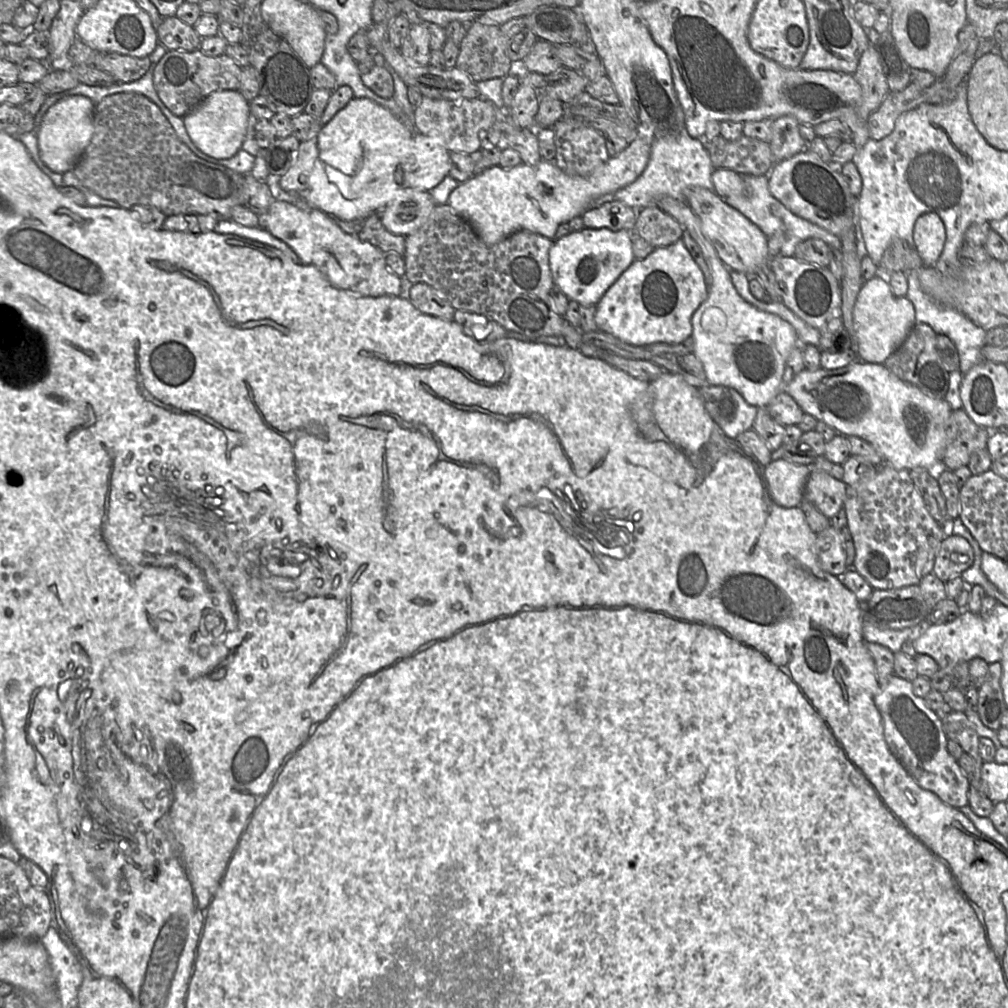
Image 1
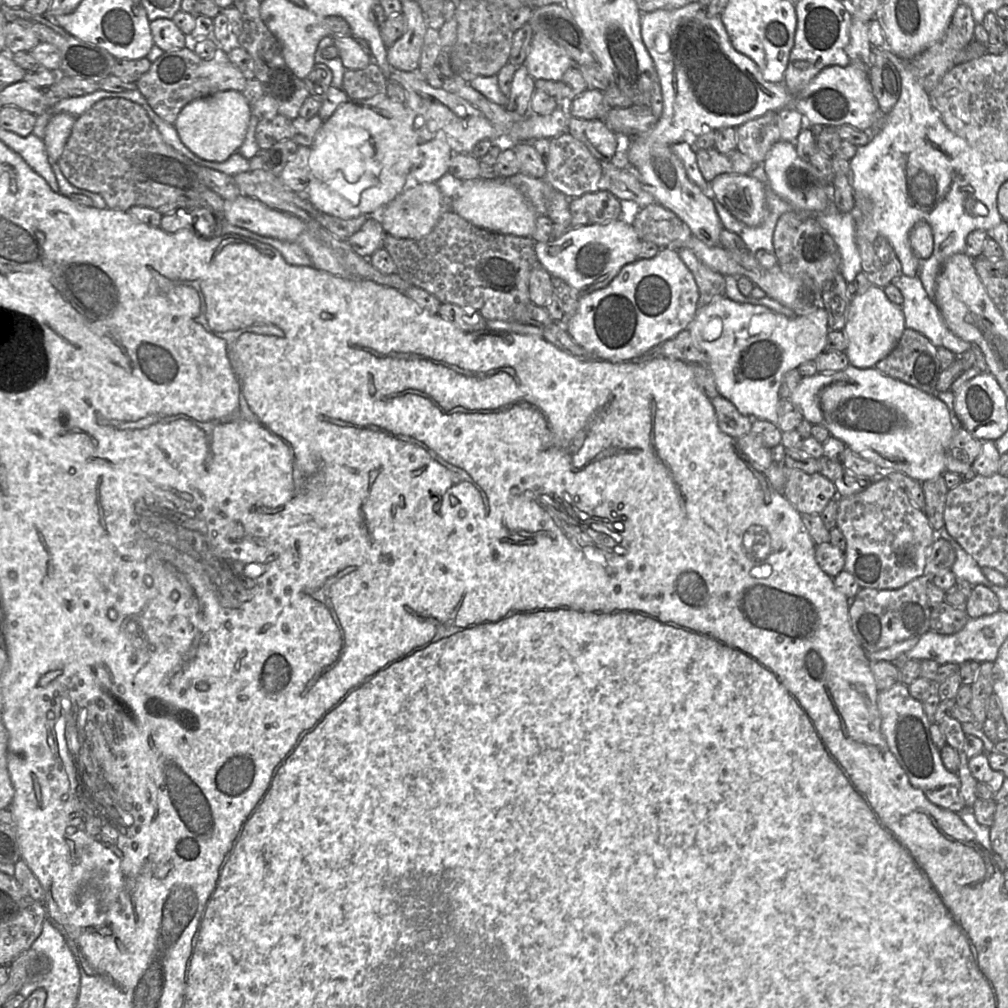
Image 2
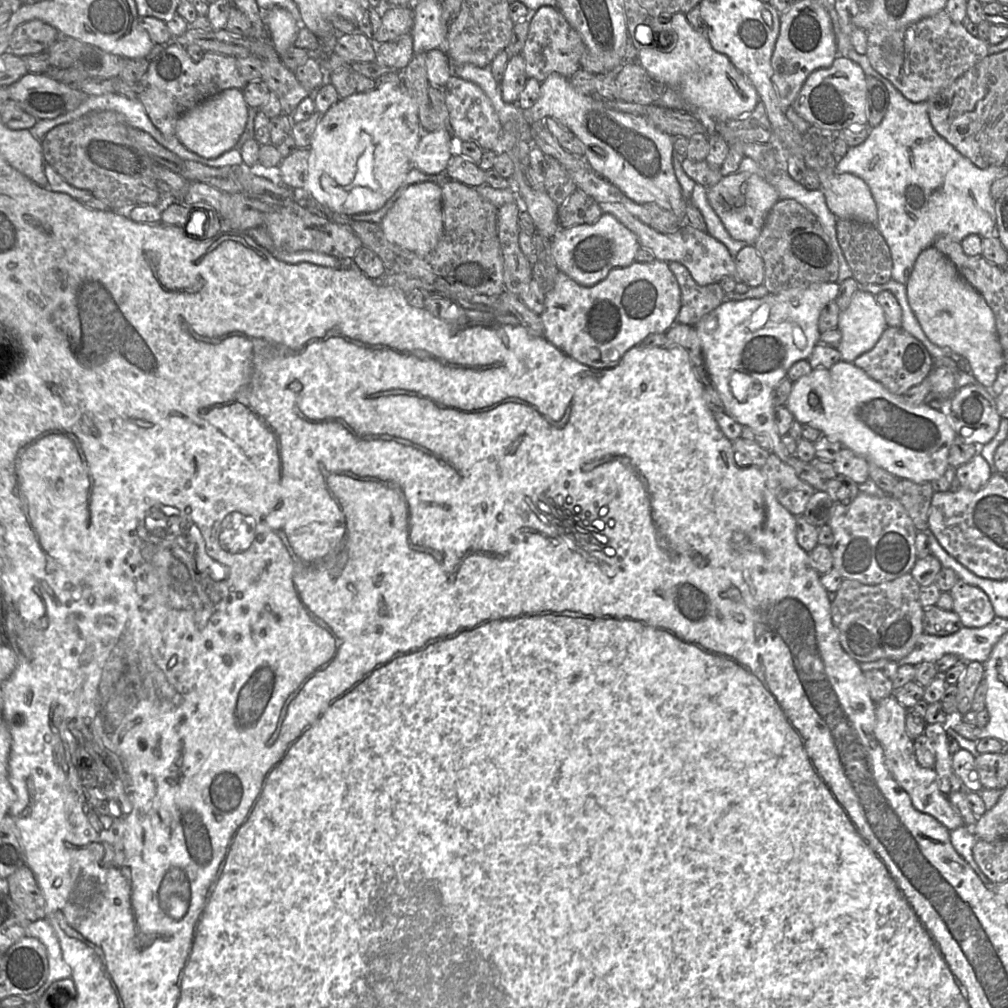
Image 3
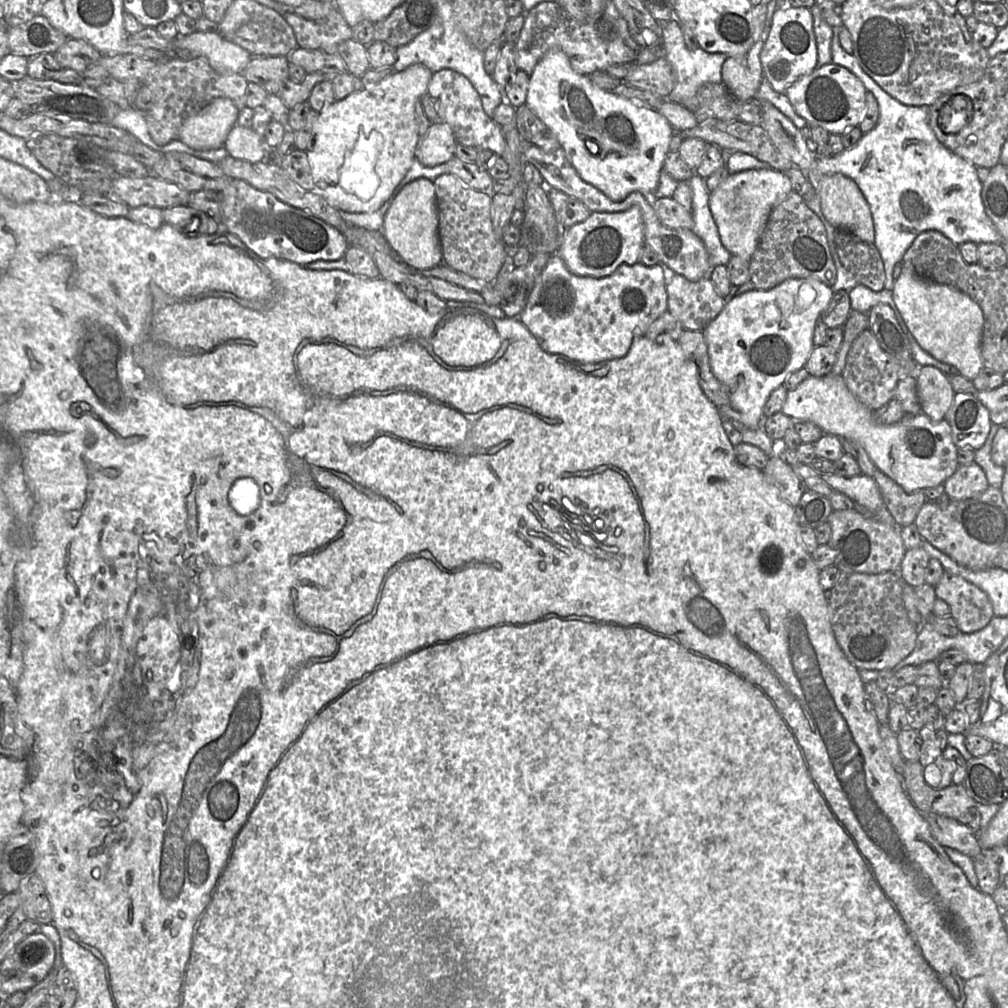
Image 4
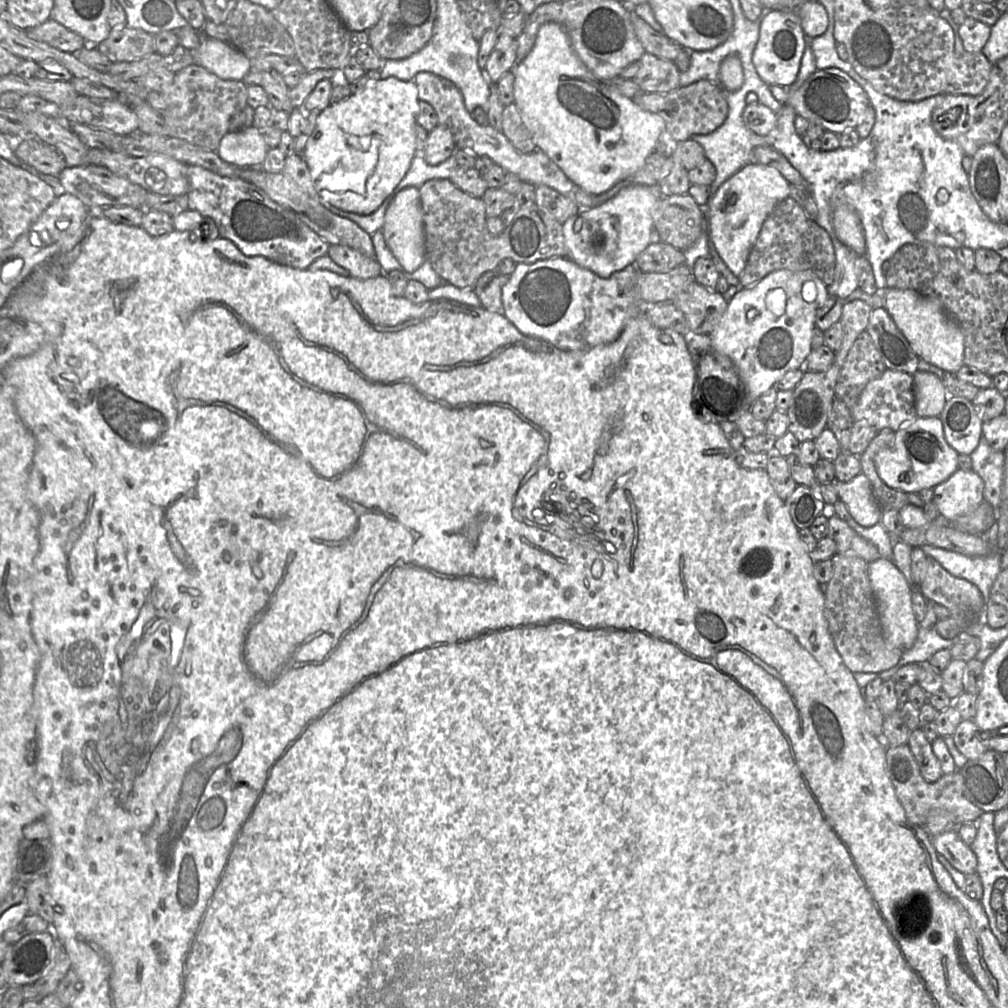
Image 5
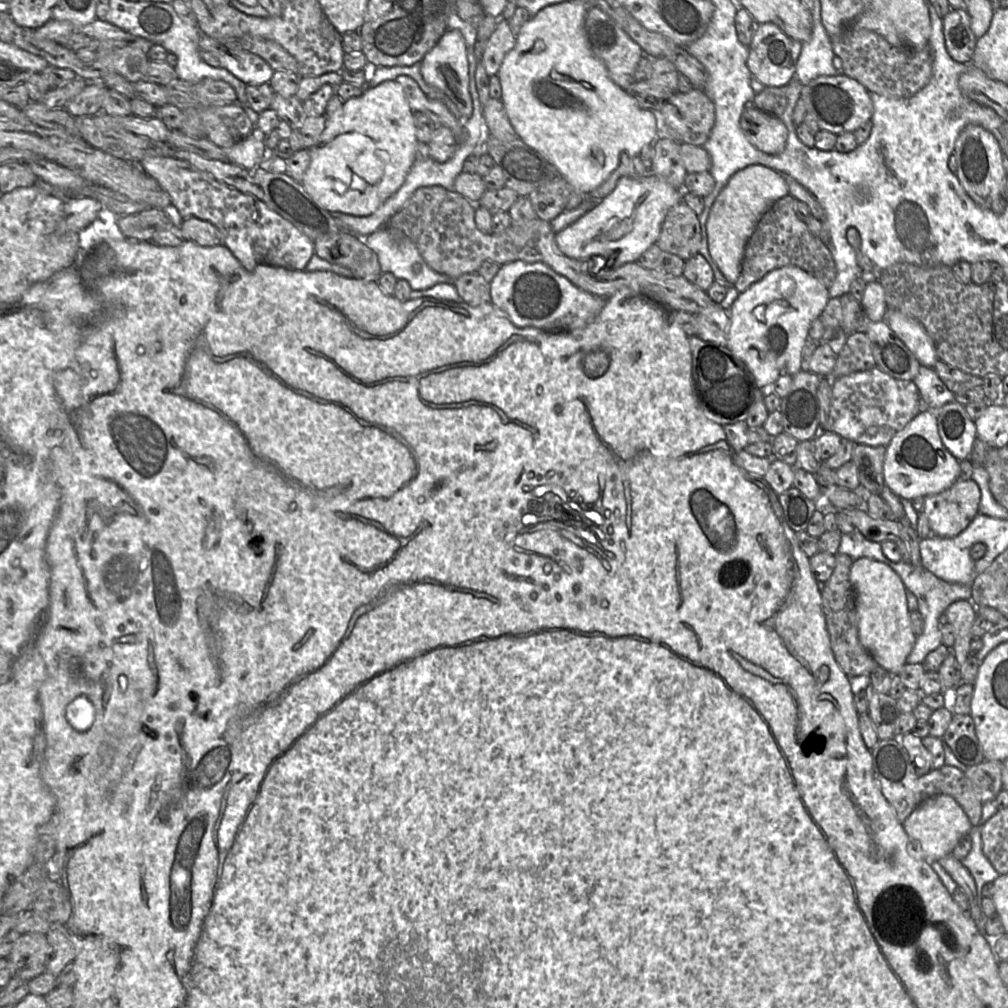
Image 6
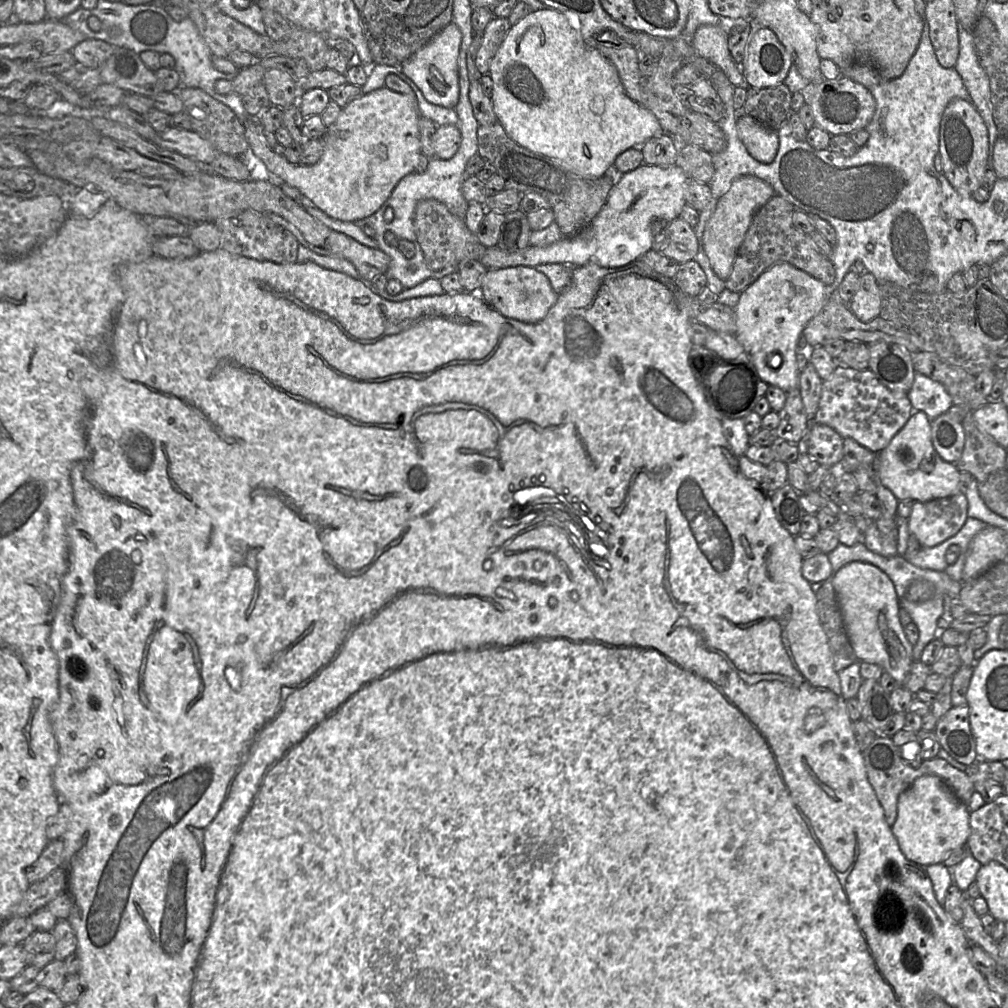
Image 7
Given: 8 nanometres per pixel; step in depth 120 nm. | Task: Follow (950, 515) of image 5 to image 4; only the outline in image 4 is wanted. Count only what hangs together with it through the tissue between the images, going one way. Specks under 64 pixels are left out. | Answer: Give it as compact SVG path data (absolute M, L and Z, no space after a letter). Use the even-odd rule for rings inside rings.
M977 463L959 465L944 482L944 492L950 500L964 500L984 492L989 484L984 470Z

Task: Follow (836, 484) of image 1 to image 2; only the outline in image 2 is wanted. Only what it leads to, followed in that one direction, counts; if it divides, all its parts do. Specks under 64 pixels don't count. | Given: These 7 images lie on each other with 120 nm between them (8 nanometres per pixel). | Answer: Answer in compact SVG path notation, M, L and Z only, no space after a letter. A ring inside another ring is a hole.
M786 467L786 483L781 493L800 514L820 514L836 491L834 482L820 473L807 474Z

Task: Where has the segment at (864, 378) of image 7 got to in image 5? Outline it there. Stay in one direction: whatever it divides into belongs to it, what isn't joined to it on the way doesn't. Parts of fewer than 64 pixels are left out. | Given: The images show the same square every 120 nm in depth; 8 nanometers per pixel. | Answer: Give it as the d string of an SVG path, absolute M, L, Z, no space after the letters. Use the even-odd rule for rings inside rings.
M886 369L877 379L869 382L861 392L857 402L850 408L854 422L866 420L878 431L891 429L894 432L917 418L914 396L914 376Z

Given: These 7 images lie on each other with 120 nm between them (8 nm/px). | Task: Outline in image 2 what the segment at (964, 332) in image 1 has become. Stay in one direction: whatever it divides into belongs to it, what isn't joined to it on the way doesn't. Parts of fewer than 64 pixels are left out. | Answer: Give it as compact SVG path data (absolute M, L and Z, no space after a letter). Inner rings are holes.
M902 274L891 283L902 293L902 309L907 328L922 333L936 347L943 346L955 355L971 348L972 343L962 340L948 328L939 307L928 295L918 276Z

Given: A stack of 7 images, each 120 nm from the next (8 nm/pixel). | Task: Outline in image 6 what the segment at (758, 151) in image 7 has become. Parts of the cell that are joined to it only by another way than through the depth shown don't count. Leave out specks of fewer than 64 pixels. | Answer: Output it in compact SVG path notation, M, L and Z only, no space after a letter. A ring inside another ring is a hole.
M755 107L744 109L740 127L748 141L761 152L778 155L786 146L787 128L779 117L772 114Z

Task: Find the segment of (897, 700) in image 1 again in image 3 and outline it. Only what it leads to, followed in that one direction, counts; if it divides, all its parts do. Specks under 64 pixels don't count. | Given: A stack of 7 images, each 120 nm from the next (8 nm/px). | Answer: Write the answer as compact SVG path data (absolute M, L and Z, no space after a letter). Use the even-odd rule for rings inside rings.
M893 695L875 703L875 735L882 747L886 766L897 783L908 793L916 810L931 815L949 831L953 831L965 823L947 795L940 791L934 768L922 767L917 762L913 749L914 740L908 736L905 727L908 712Z

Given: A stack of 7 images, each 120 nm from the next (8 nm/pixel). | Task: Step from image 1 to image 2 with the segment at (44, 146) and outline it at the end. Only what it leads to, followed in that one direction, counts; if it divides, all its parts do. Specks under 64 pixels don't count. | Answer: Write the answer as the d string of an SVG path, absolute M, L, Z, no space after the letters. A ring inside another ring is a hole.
M62 112L54 115L45 129L43 141L50 164L57 164L76 121L72 114Z

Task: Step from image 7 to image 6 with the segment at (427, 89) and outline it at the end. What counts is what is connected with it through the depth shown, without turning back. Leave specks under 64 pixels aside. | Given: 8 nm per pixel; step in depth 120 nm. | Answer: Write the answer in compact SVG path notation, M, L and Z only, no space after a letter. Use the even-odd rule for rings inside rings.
M447 29L444 32L436 45L421 60L421 74L427 84L448 96L465 118L471 117L473 104L469 92L467 46L461 31Z

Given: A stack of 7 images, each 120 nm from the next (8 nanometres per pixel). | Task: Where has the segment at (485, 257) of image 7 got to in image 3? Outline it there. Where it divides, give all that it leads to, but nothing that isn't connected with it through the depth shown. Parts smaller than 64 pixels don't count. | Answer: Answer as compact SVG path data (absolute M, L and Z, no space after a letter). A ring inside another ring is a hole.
M608 213L595 223L560 229L551 240L551 254L557 269L582 286L593 286L604 280L612 269L631 265L636 261L639 248L635 233Z

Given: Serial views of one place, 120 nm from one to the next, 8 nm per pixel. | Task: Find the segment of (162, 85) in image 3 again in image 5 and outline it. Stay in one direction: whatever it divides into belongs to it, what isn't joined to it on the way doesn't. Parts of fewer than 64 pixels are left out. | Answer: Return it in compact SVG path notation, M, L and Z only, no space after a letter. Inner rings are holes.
M197 64L189 65L175 73L173 83L162 93L167 108L162 114L169 129L169 137L184 140L200 148L217 151L223 136L229 132L231 118L244 110L247 104L247 84L237 80L224 80Z

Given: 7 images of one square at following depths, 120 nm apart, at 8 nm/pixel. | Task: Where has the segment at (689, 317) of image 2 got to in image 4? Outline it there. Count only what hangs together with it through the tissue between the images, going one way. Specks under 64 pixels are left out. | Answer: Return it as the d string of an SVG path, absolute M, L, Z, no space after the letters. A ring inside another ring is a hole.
M553 254L545 268L543 269L540 276L529 295L527 304L522 313L517 317L523 325L529 330L529 332L539 341L541 346L547 352L553 354L559 354L567 357L573 361L577 361L585 364L595 364L601 363L609 360L615 360L623 358L629 352L634 339L644 336L648 327L664 312L667 311L667 276L671 274L669 269L663 267L662 264L656 264L653 266L645 266L641 263L636 263L634 265L622 264L620 265L611 275L602 278L592 278L579 276L572 273L565 265L563 259L559 254Z

